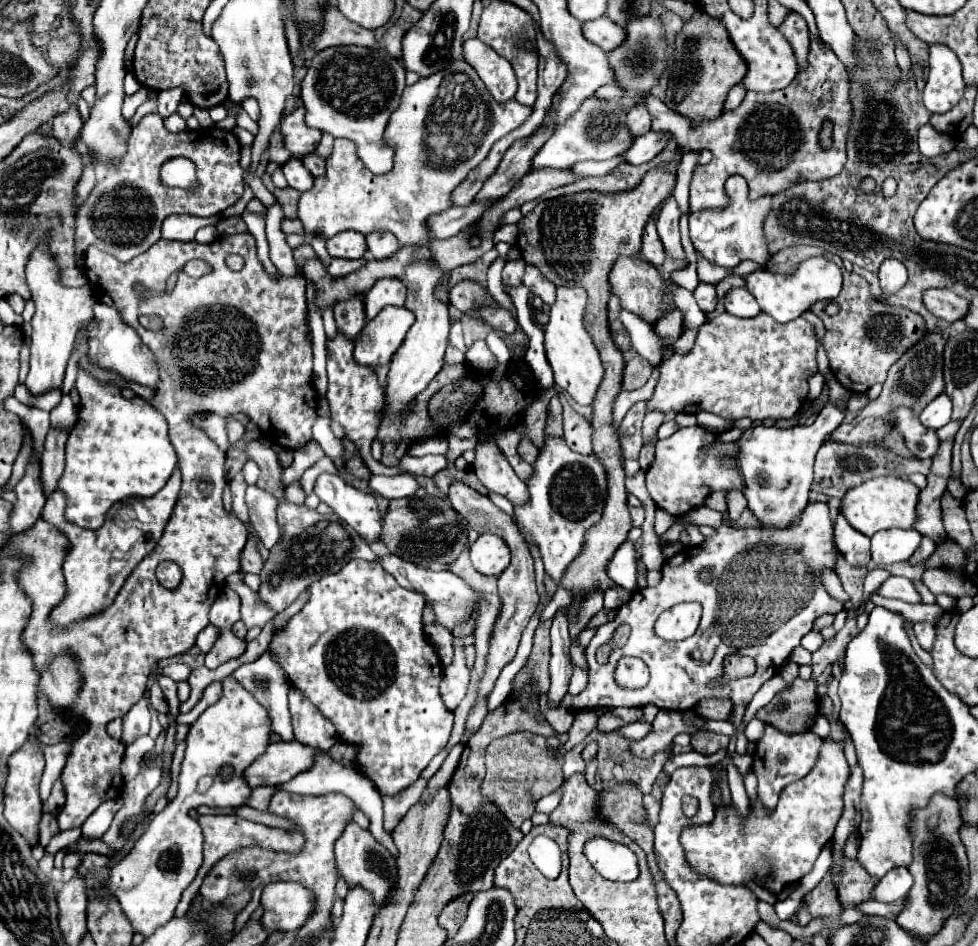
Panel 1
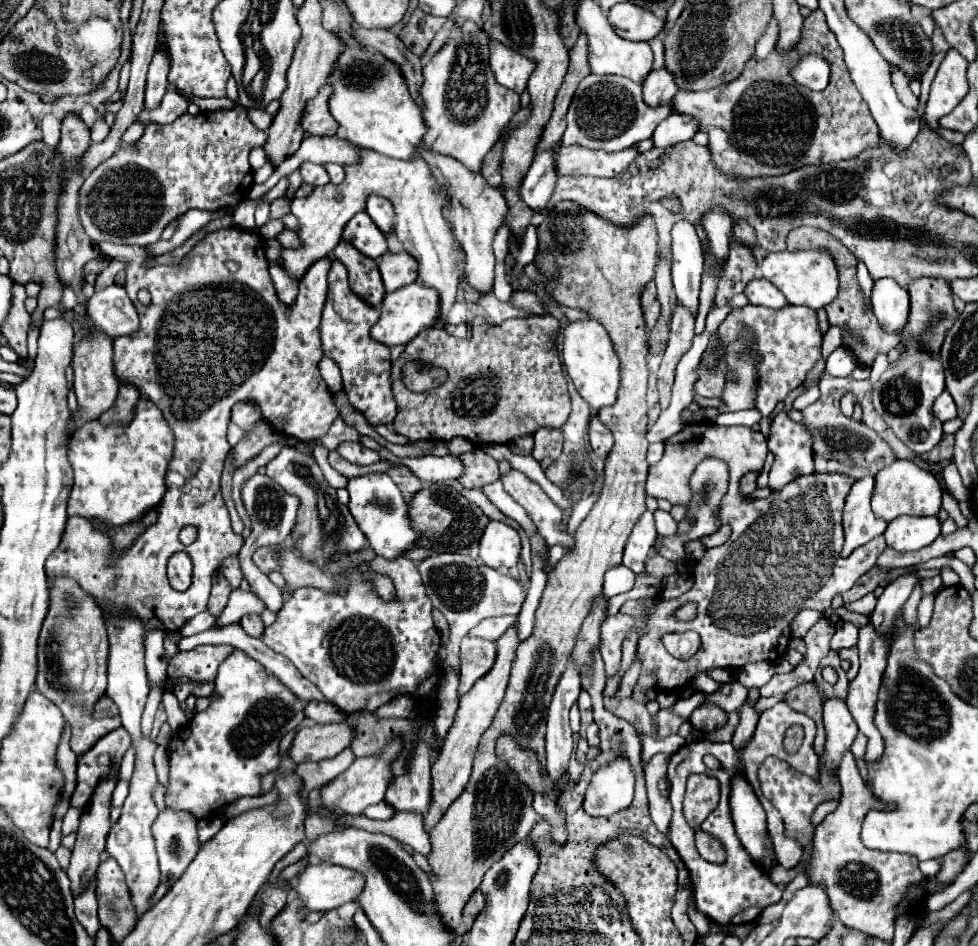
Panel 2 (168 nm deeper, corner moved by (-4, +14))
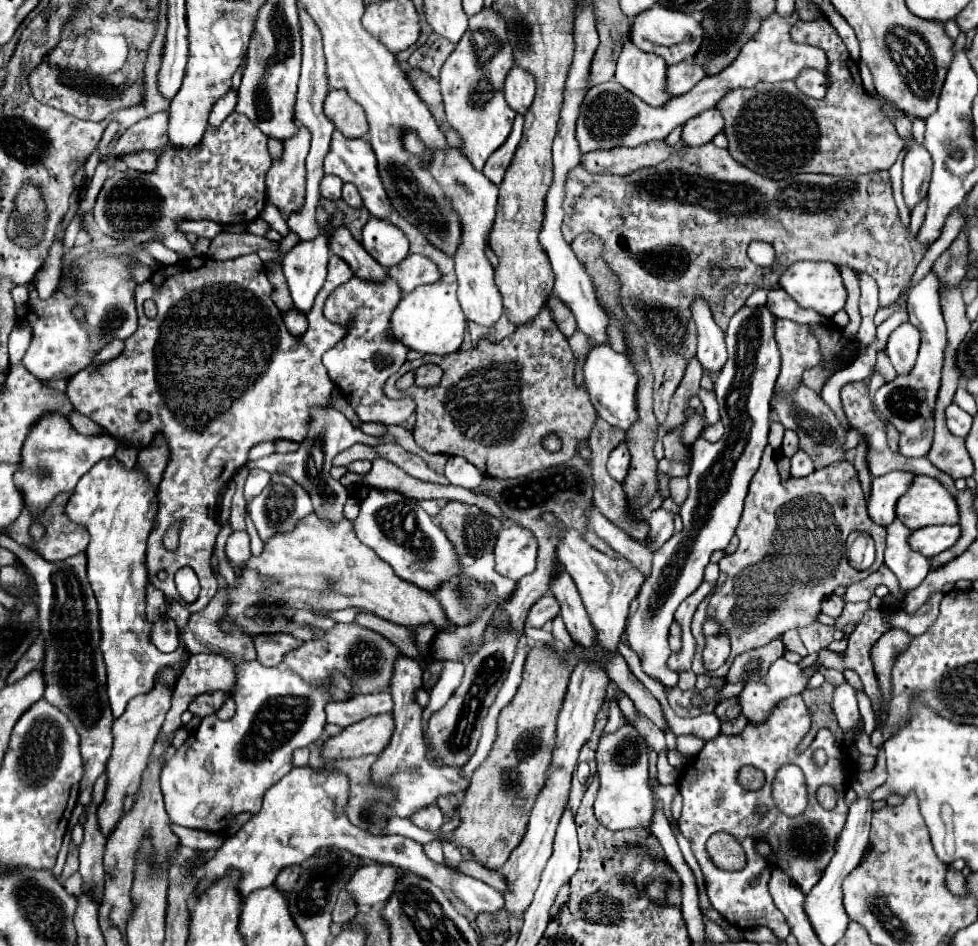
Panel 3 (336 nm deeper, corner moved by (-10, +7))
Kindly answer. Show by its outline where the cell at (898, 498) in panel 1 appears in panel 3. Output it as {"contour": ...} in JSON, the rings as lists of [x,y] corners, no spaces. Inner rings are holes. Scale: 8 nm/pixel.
{"contour":[[[916,477],[898,499],[896,517],[912,531],[928,525],[956,525],[958,507],[934,477]]]}

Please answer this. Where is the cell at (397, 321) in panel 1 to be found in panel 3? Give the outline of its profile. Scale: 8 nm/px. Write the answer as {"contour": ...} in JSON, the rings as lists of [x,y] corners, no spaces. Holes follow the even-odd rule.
{"contour":[[[456,283],[420,285],[412,293],[402,295],[398,307],[392,313],[390,325],[394,339],[404,343],[408,349],[420,353],[434,353],[434,355],[448,355],[456,351],[462,343],[462,335],[466,327],[466,317],[456,299]]]}

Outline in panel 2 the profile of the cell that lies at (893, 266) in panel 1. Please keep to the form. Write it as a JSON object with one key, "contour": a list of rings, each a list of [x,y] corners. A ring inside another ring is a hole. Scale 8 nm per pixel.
{"contour":[[[878,280],[874,284],[872,308],[878,318],[878,324],[886,332],[904,332],[910,314],[910,300],[908,292],[900,288],[894,280]]]}

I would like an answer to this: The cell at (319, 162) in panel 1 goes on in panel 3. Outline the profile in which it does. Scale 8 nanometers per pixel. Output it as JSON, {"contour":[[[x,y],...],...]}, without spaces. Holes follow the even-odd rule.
{"contour":[[[344,183],[344,187],[342,187],[342,199],[344,199],[350,207],[360,207],[360,205],[362,205],[360,193],[356,191],[356,187],[354,187],[352,183]]]}

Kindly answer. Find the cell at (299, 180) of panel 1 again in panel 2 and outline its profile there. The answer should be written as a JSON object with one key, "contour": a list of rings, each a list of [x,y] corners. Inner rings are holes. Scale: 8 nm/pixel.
{"contour":[[[304,162],[300,166],[302,170],[302,178],[308,182],[308,184],[314,184],[314,186],[324,186],[330,182],[330,176],[326,174],[326,170],[318,164],[312,164],[312,162]]]}

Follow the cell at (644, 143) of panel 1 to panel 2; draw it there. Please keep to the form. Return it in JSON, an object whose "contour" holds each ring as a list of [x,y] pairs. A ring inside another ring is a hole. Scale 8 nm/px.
{"contour":[[[674,112],[664,122],[658,124],[652,138],[654,138],[654,144],[658,148],[668,148],[668,146],[674,146],[678,142],[692,140],[692,136],[696,132],[698,132],[698,120],[694,120],[692,116]]]}

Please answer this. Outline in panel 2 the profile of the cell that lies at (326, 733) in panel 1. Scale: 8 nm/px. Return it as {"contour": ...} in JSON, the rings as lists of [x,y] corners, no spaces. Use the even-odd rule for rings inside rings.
{"contour":[[[308,702],[306,704],[306,716],[320,722],[320,724],[330,724],[330,722],[342,722],[346,718],[344,712],[334,708],[332,704],[324,702]]]}

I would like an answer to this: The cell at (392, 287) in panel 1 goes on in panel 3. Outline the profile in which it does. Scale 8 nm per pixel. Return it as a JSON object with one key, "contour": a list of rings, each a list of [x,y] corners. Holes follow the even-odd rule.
{"contour":[[[408,255],[396,267],[390,267],[388,275],[400,285],[402,293],[410,293],[418,285],[438,281],[440,271],[432,259],[424,255]]]}

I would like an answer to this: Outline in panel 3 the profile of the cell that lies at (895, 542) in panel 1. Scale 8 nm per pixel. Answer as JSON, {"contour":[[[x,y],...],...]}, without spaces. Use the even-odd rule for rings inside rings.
{"contour":[[[930,525],[924,529],[912,531],[912,535],[908,537],[908,545],[924,557],[934,557],[944,549],[952,547],[958,537],[960,537],[958,525],[944,525],[944,527]]]}

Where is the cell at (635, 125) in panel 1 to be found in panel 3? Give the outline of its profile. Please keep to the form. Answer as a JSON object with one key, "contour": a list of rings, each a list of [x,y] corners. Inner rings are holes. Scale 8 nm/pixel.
{"contour":[[[682,61],[678,65],[670,65],[666,75],[668,75],[666,93],[670,93],[672,97],[678,97],[678,95],[690,91],[700,79],[706,77],[704,69],[692,61]]]}

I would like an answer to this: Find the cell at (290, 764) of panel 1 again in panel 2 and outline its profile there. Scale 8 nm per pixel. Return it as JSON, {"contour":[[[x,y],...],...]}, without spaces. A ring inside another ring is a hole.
{"contour":[[[348,722],[338,724],[316,724],[312,728],[300,728],[290,748],[290,758],[296,764],[320,762],[324,758],[338,756],[344,748],[352,744],[356,728]]]}

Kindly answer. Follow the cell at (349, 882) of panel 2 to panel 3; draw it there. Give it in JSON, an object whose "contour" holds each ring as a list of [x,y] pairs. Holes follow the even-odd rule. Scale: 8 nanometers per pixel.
{"contour":[[[380,863],[364,865],[364,867],[358,867],[358,871],[346,883],[344,891],[352,897],[352,901],[358,907],[386,903],[400,873],[402,869],[396,869],[390,865],[380,865]]]}

